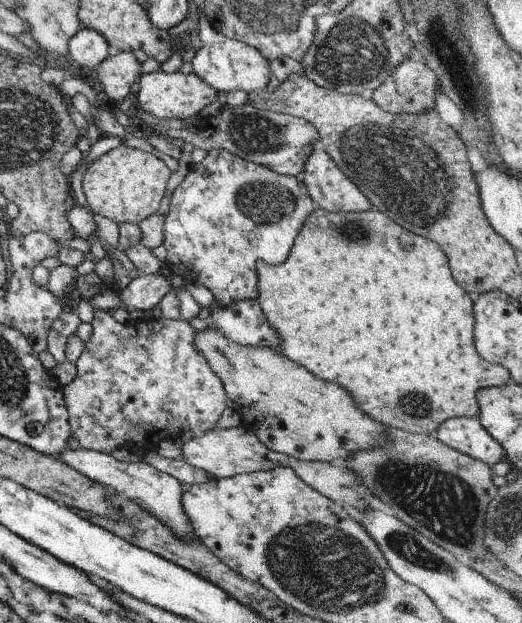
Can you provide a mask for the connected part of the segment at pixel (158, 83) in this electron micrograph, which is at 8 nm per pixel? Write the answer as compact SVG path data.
M157 70L152 73L138 75L138 94L136 101L143 112L158 119L187 120L197 116L200 109L217 99L217 91L202 81L194 72L180 71L165 73Z

